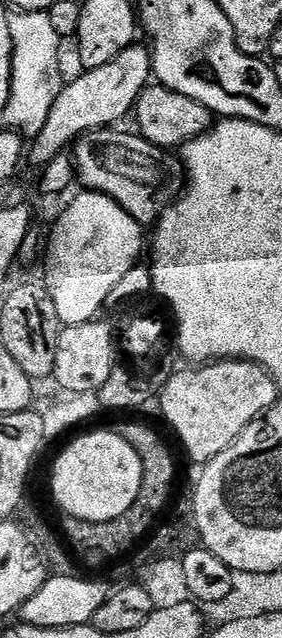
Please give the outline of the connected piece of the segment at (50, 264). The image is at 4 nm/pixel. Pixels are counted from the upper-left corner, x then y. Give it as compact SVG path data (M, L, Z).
M80 191L73 199L72 206L57 219L48 241L46 237L48 258L42 278L65 326L91 321L103 305L109 304L110 291L141 260L140 248L145 248L146 237L144 241L140 233L142 226L106 194Z

